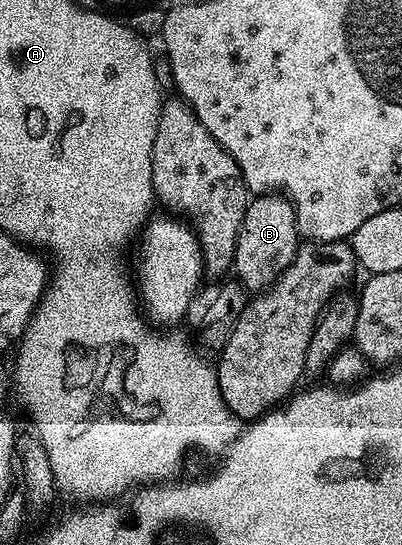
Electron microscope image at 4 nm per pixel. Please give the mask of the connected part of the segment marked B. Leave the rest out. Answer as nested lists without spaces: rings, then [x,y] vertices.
[[[261,194],[250,199],[247,210],[243,214],[241,228],[237,231],[237,249],[233,255],[231,265],[236,279],[241,281],[241,285],[250,293],[260,294],[274,284],[282,270],[293,261],[293,255],[297,253],[299,247],[299,233],[297,231],[297,212],[293,209],[293,204],[280,194]]]

